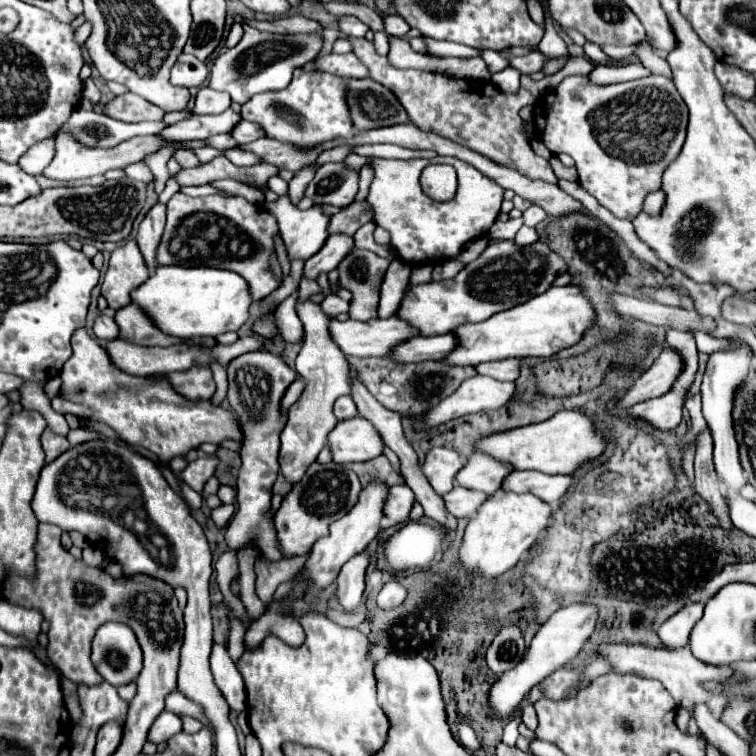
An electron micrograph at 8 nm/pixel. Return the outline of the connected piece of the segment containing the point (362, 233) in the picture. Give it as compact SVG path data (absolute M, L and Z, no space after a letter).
M370 221L370 223L366 223L362 229L358 229L358 231L354 233L354 243L356 243L356 247L360 247L360 249L370 249L370 251L378 253L380 257L386 257L386 253L390 253L390 249L378 251L378 245L374 243L374 237L372 237L374 227L376 227L376 223Z

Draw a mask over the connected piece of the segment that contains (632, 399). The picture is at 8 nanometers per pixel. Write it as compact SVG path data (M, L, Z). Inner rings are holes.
M664 347L660 357L634 381L622 397L616 399L618 409L630 409L636 403L664 395L674 385L674 379L682 373L682 355L674 353L672 347Z

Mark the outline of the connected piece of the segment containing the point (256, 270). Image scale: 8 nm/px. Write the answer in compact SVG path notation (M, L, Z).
M174 193L168 201L168 223L164 229L164 235L160 239L158 251L156 251L156 263L158 265L180 265L180 267L216 267L216 269L228 269L238 275L242 275L250 287L252 299L258 301L266 295L270 295L280 281L274 279L268 267L268 257L274 251L272 235L278 231L276 219L260 205L254 205L246 201L244 197L236 195L210 195L210 197L186 197L182 193Z

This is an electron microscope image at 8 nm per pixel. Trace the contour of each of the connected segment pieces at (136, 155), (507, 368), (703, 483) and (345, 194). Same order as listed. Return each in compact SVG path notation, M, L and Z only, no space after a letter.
M60 133L56 139L56 155L54 155L52 163L42 171L42 175L48 179L56 179L56 181L82 181L82 179L104 175L106 171L112 171L112 169L124 169L130 163L138 163L138 161L142 161L144 155L154 153L164 145L168 145L168 143L162 143L156 137L134 137L134 139L120 143L118 147L110 147L110 149L94 147L94 149L90 149L90 147L80 145L72 135Z
M504 359L504 361L492 361L492 363L480 363L478 375L490 375L498 381L514 381L520 373L520 359Z
M706 429L696 443L696 457L694 457L694 467L696 467L696 493L710 505L714 517L718 519L720 527L724 527L724 531L734 531L734 523L728 515L728 505L726 499L720 491L718 485L718 475L714 471L714 463L712 463L712 437L710 431Z
M342 163L322 165L314 179L308 183L304 195L314 201L314 205L336 205L346 207L354 201L358 191L358 173L346 169Z

